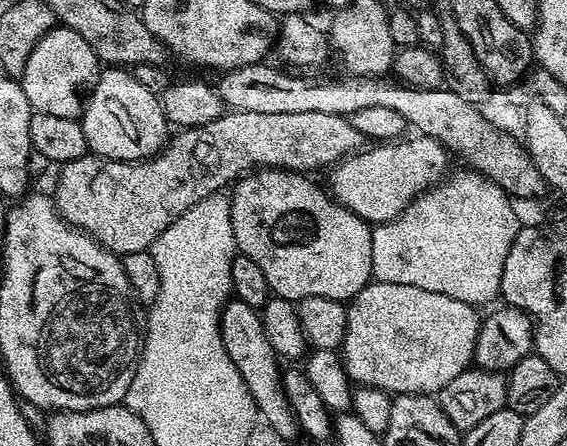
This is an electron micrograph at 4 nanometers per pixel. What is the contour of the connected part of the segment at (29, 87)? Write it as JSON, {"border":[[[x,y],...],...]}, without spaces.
{"border":[[[55,27],[39,39],[34,50],[28,55],[28,67],[24,67],[20,80],[33,112],[72,119],[81,118],[84,90],[97,78],[99,72],[100,62],[89,43],[76,35],[76,31]]]}

